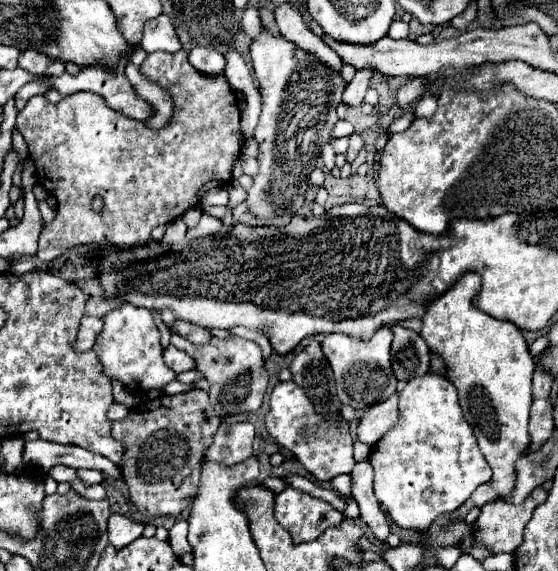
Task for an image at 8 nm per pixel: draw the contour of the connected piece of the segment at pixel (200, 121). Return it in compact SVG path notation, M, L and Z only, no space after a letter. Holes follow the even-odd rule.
M186 50L176 54L152 52L142 62L140 70L152 82L162 86L174 102L172 120L158 130L146 126L146 122L112 110L102 96L92 92L76 92L64 96L58 104L50 104L40 96L30 98L26 108L18 112L16 126L22 132L30 156L36 164L36 180L58 200L54 220L44 224L44 232L40 232L36 252L38 260L50 262L64 250L88 242L104 244L104 240L108 240L118 248L128 248L128 244L148 244L150 232L156 226L174 222L188 208L194 208L204 192L226 186L232 180L232 170L240 158L244 136L240 130L240 104L224 74L208 76L198 72L188 62ZM94 196L104 198L104 210L100 214L92 212L90 208Z

